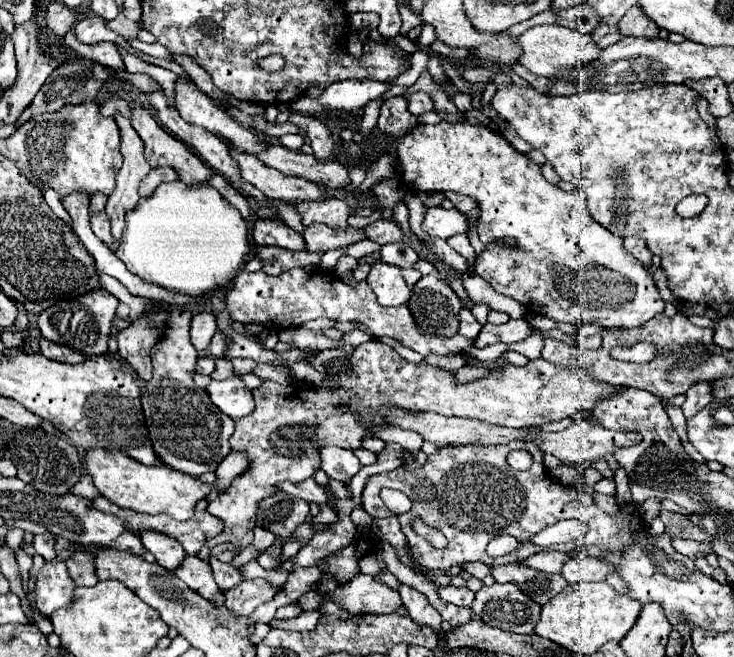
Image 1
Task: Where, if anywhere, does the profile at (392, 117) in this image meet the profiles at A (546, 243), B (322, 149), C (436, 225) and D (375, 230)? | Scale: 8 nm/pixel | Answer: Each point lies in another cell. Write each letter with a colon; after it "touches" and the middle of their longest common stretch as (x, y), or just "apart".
A: touches (407, 132)
B: apart
C: apart
D: apart

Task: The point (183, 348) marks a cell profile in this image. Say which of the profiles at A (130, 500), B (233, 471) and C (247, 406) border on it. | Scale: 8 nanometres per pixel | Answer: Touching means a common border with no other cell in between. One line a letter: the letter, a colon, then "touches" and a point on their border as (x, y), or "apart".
A: touches (178, 470)
B: touches (221, 460)
C: touches (217, 406)

